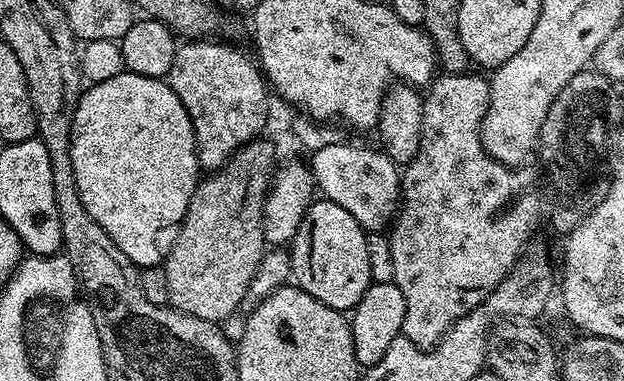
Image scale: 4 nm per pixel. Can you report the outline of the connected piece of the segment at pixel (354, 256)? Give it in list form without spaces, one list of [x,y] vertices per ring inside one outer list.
[[[327,199],[313,200],[290,243],[291,280],[302,291],[314,295],[318,303],[326,303],[326,307],[341,311],[355,309],[369,285],[373,284],[366,252],[367,238],[368,233],[358,220],[338,203]]]

